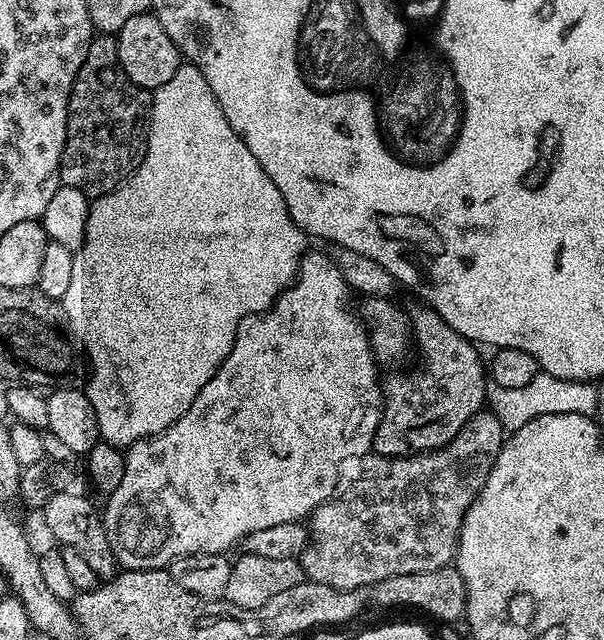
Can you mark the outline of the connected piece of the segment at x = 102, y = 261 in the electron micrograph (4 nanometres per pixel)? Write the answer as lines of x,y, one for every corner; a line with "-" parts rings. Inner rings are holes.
180,64
177,72
173,72
173,77
161,84
161,88
157,88
150,99
147,151
141,164
117,189
91,202
85,224
85,240
83,246
74,251
73,277
69,283
69,292
65,292
61,300
70,333
77,342
79,337
78,345
83,345
91,357
85,393
89,404
93,404
93,412
97,412
100,439
126,448
137,440
160,434
162,430
172,426
187,411
189,404
197,400
197,392
201,392
201,388
209,384
217,368
221,368
225,356
229,356
241,320
245,320
245,316
250,314
270,310
279,295
295,281
299,263
303,261
303,255
308,249
307,242
309,243
308,235
297,228
297,224
289,216
285,200
281,192
277,192
277,184
269,180
265,168
257,164
257,156
253,156
253,152
245,148
243,138
237,136
229,120
225,120
225,112
221,112
221,104
217,96
213,96
213,88
209,88
205,76
201,76
194,64

